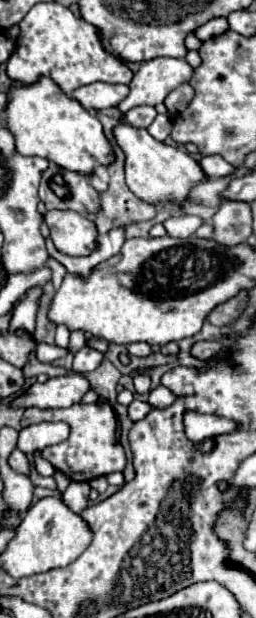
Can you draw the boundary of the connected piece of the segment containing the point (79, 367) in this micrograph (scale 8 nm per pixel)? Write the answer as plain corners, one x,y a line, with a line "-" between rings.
83,346
79,352
75,352
75,360
73,360
73,372
93,372
99,364
103,362
103,354
97,352
91,346

